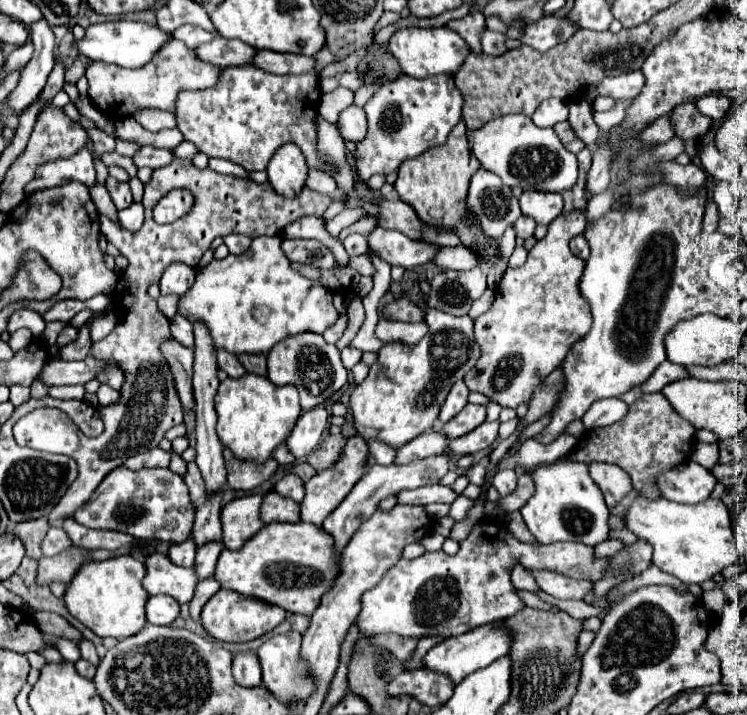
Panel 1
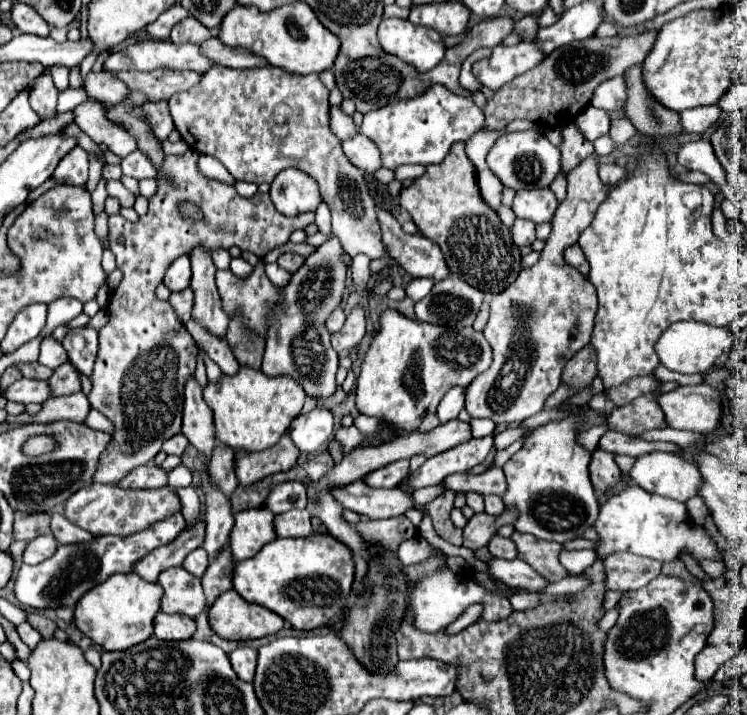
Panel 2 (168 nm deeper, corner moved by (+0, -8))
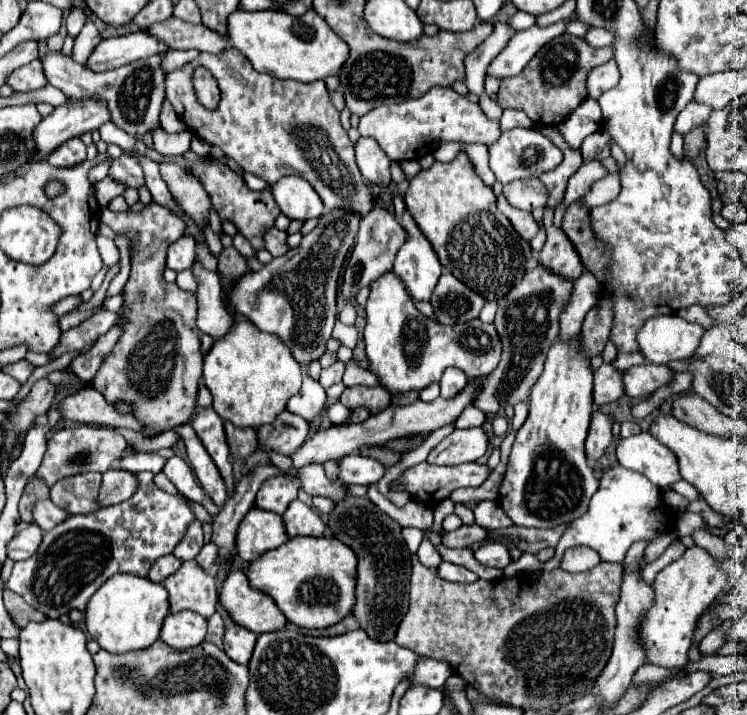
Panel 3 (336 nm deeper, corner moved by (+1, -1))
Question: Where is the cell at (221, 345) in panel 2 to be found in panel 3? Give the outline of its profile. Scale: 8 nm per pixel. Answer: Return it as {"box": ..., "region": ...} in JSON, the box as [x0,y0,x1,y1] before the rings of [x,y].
{"box":[192,259,232,337],"region":[[[198,259],[192,265],[194,277],[198,281],[196,299],[198,299],[198,329],[200,333],[208,333],[210,337],[222,337],[230,331],[232,317],[228,315],[222,303],[222,287],[218,271],[206,269]]]}

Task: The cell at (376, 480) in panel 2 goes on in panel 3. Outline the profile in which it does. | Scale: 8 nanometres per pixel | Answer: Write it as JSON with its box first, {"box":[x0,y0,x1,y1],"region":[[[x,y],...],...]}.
{"box":[338,453,386,485],"region":[[[352,453],[346,455],[342,459],[338,459],[338,479],[342,483],[354,483],[354,485],[370,485],[370,483],[378,483],[386,471],[386,467],[380,467],[380,463],[376,459],[368,459],[360,453]]]}

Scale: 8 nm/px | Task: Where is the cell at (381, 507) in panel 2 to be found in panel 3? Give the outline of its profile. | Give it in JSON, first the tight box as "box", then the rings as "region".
{"box":[296,463,348,501],"region":[[[314,463],[314,465],[300,467],[296,477],[300,481],[302,491],[306,491],[308,495],[322,495],[322,497],[328,497],[332,501],[344,499],[348,495],[346,489],[344,489],[344,485],[340,481],[334,481],[334,483],[328,481],[322,465]]]}

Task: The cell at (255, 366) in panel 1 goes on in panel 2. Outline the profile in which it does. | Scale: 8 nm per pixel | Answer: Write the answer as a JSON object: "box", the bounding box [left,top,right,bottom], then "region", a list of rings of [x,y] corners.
{"box":[225,318,265,370],"region":[[[231,318],[225,338],[227,338],[227,344],[231,346],[231,352],[235,354],[237,362],[241,366],[261,370],[261,358],[263,358],[263,350],[265,350],[263,338],[243,330],[243,326],[239,326],[237,318]]]}

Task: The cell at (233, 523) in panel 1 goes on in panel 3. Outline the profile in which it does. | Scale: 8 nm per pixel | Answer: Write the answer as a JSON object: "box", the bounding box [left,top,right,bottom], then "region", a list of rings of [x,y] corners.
{"box":[236,507,288,563],"region":[[[252,507],[242,519],[236,533],[238,557],[246,563],[256,561],[270,549],[276,549],[288,541],[282,517],[278,513]]]}

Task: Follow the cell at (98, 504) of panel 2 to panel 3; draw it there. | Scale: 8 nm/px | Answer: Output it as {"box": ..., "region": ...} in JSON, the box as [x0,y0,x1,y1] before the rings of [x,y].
{"box":[50,475,100,513],"region":[[[70,475],[56,481],[50,487],[50,501],[62,507],[66,513],[92,513],[98,509],[94,497],[100,489],[100,475]]]}

